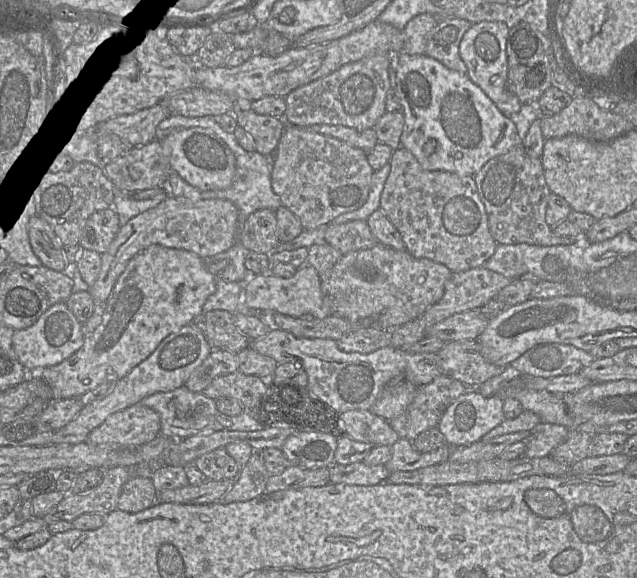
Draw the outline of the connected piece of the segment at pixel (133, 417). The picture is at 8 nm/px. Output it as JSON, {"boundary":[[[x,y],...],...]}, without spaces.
{"boundary":[[[139,403],[111,414],[91,431],[87,442],[99,446],[136,448],[160,435],[160,416]]]}

